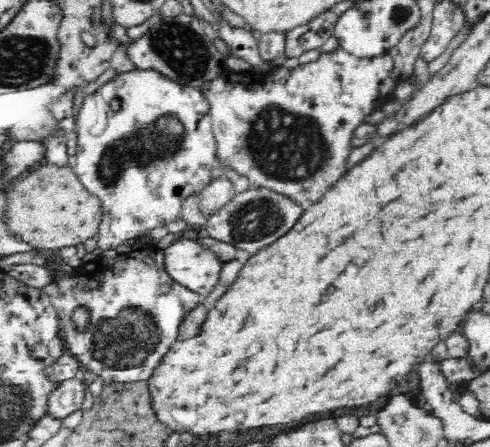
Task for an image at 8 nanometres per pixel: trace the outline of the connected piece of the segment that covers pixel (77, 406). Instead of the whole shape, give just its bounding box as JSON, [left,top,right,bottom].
[45,377,87,421]

